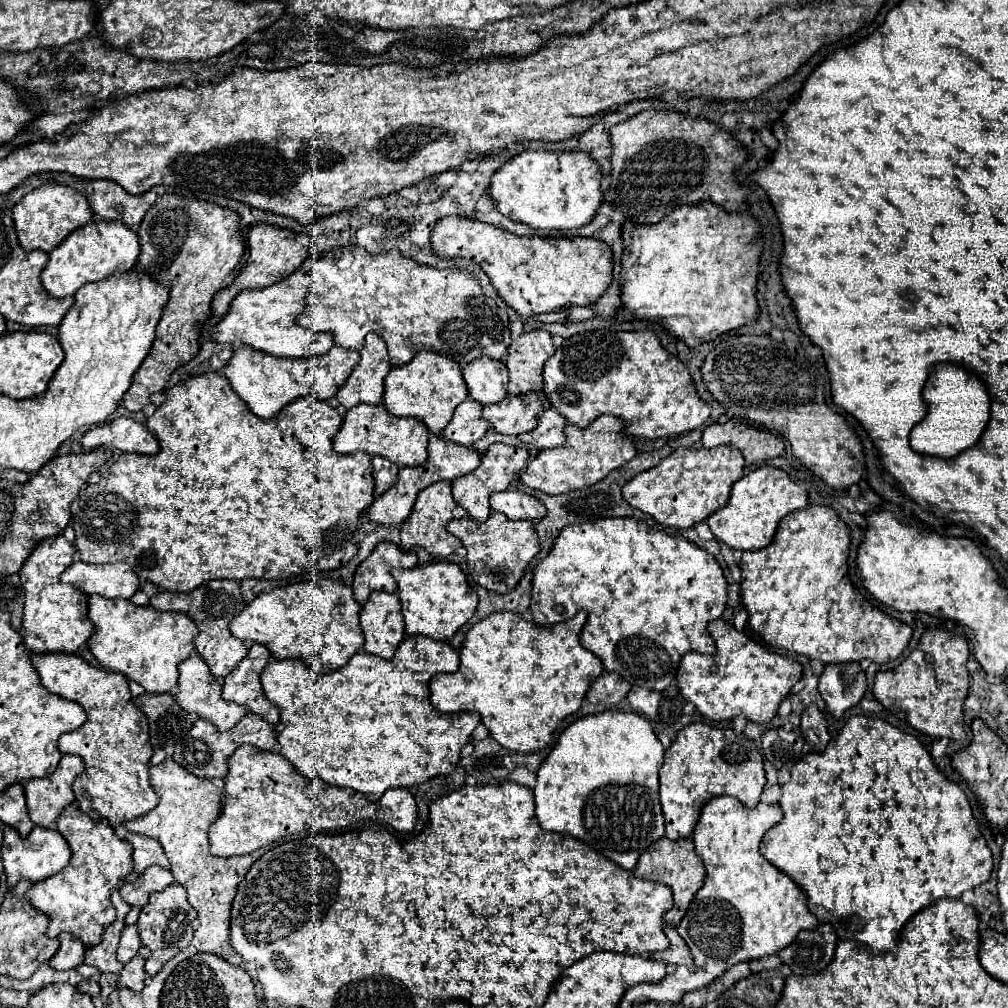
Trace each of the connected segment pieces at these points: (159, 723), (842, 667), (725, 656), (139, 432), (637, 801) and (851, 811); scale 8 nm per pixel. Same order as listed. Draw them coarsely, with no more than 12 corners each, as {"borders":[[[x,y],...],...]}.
{"borders":[[[141,694],[133,704],[149,722],[149,742],[181,740],[195,716],[171,694]],[[859,662],[827,664],[819,694],[831,716],[867,690]],[[709,622],[713,656],[683,656],[705,718],[771,722],[803,676],[791,656]],[[115,418],[81,438],[85,450],[99,446],[157,454],[159,442],[145,424]],[[621,710],[563,730],[535,816],[633,870],[665,748]],[[851,716],[761,854],[841,940],[895,948],[989,880],[967,794]]]}

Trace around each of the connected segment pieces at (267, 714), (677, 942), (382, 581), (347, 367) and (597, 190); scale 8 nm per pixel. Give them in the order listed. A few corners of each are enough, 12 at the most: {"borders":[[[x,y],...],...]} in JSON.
{"borders":[[[253,644],[223,680],[223,698],[277,724],[259,674],[271,652]],[[665,926],[671,946],[651,954],[653,960],[693,970],[689,946],[673,926]],[[379,542],[353,578],[363,604],[371,592],[395,592],[395,568],[415,568],[417,554]],[[239,346],[225,366],[259,418],[301,396],[329,400],[359,362],[323,356],[277,358]],[[525,150],[491,178],[495,208],[539,230],[603,202],[587,152]]]}

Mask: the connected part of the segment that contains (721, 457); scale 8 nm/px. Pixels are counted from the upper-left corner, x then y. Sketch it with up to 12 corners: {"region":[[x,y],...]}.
{"region":[[735,446],[677,448],[623,486],[661,526],[685,530],[729,500]]}

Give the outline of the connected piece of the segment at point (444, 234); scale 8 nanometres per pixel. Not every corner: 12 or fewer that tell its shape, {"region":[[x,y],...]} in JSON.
{"region":[[447,216],[437,256],[479,264],[521,316],[591,306],[613,280],[595,238],[515,236]]}

